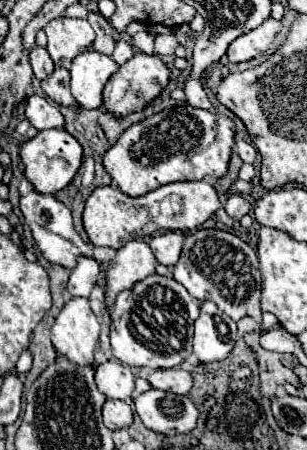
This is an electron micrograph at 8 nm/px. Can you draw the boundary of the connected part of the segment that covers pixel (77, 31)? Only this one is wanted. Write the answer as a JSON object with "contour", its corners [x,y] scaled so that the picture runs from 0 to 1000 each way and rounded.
{"contour":[[[189,38],[143,60],[156,78],[156,118],[182,136],[241,131],[306,96],[306,64],[280,42]]]}

